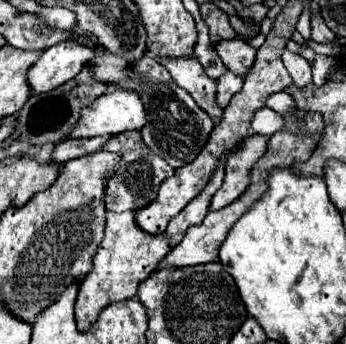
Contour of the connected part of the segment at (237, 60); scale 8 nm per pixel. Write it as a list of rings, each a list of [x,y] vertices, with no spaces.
[[[223,40],[215,48],[217,48],[219,58],[227,66],[227,70],[231,70],[237,76],[245,76],[249,72],[249,68],[253,66],[253,60],[255,60],[255,52],[257,52],[245,40],[241,40],[241,42]]]

